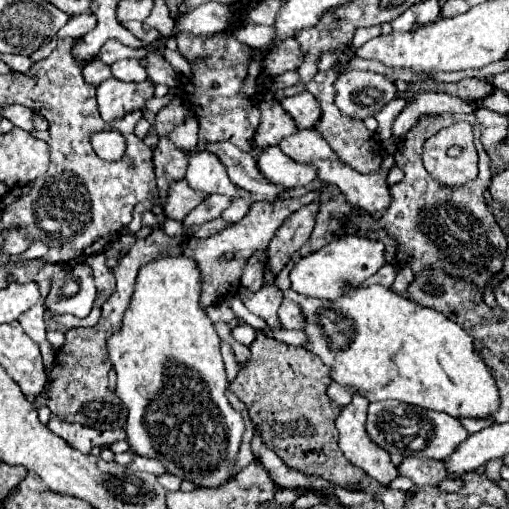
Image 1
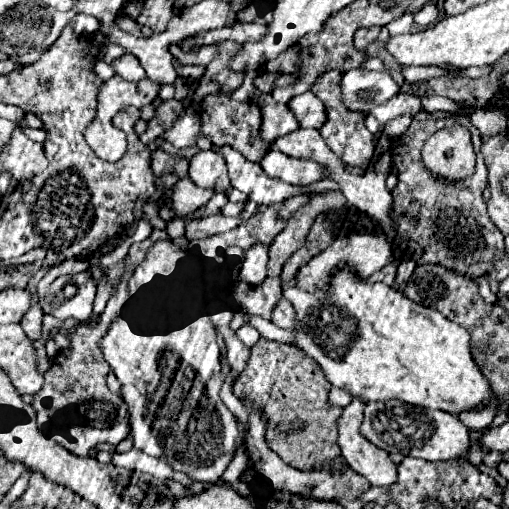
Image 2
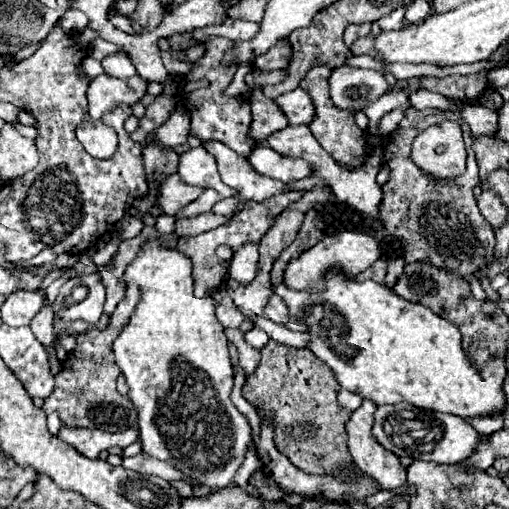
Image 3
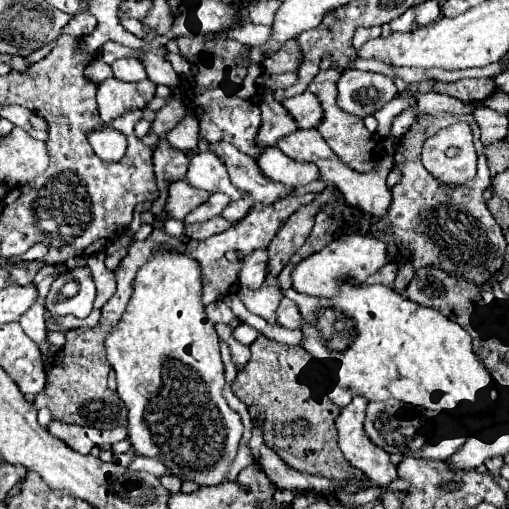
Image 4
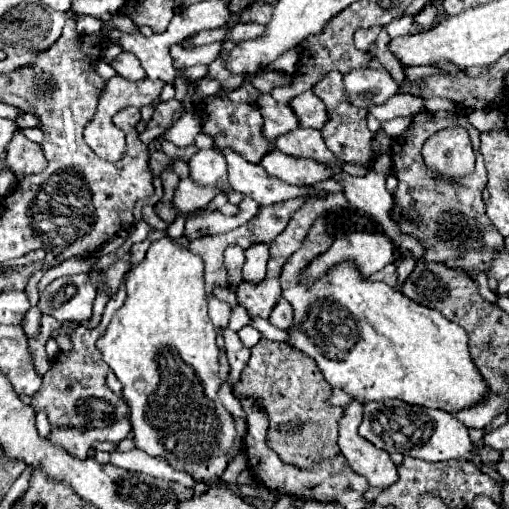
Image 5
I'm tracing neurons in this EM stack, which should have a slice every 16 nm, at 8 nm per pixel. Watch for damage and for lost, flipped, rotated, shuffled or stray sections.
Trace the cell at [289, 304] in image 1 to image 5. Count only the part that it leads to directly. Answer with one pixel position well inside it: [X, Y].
[281, 316]

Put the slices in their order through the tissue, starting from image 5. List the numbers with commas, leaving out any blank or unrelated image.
5, 2, 3, 4, 1

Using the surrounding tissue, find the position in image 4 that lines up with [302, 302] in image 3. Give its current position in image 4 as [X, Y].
[312, 305]

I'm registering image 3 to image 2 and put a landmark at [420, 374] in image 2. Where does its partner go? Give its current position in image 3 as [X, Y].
[430, 377]

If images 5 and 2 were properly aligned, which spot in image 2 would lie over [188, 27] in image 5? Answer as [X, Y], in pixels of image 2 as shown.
[188, 27]

